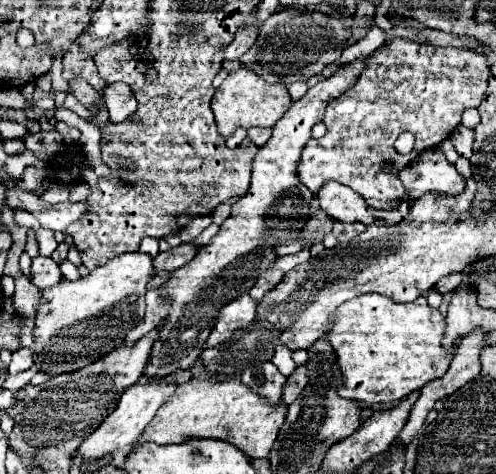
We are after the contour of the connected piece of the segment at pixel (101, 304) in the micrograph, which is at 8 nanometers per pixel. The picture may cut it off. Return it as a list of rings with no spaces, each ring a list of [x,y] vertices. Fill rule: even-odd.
[[[128,252],[122,256],[112,258],[108,264],[98,266],[92,270],[88,276],[78,278],[74,282],[62,280],[60,284],[42,290],[40,294],[40,304],[36,310],[34,318],[34,344],[32,344],[32,354],[34,354],[34,364],[40,372],[46,374],[64,374],[72,372],[78,368],[84,368],[102,356],[110,354],[114,348],[118,348],[124,342],[124,336],[140,324],[144,318],[144,294],[146,294],[146,284],[152,280],[154,266],[152,258],[148,254],[140,252]]]

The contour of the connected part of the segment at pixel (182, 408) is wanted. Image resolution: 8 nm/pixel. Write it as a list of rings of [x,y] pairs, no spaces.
[[[188,380],[178,386],[174,396],[158,410],[156,418],[144,428],[144,434],[138,438],[138,444],[156,442],[156,444],[180,444],[192,438],[214,438],[224,440],[240,448],[248,458],[266,458],[278,436],[280,426],[286,418],[286,404],[270,406],[266,398],[250,392],[240,380],[226,382],[206,382],[206,380]]]

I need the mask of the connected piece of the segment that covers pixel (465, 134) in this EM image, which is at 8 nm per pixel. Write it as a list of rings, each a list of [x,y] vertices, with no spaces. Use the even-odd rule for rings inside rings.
[[[458,126],[452,136],[450,136],[456,152],[462,156],[462,158],[470,158],[472,156],[472,142],[474,142],[474,130],[466,128],[466,126]]]

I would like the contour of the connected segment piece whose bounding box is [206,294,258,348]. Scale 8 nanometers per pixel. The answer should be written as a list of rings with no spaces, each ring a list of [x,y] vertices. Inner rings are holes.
[[[242,294],[240,298],[228,302],[224,306],[224,310],[220,310],[220,314],[212,326],[212,334],[206,340],[206,346],[214,348],[214,346],[230,340],[238,328],[248,326],[256,316],[256,306],[258,306],[258,302],[250,294]]]

